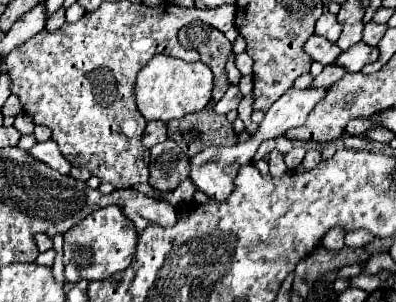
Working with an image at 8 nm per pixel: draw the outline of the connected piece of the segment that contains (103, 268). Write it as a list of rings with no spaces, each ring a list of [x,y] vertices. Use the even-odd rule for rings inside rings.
[[[104,207],[88,215],[88,219],[80,221],[72,229],[64,233],[64,277],[68,283],[78,283],[82,279],[86,281],[98,281],[108,279],[110,275],[124,271],[130,267],[136,251],[138,233],[134,229],[134,223],[126,219],[124,211],[120,207]]]

